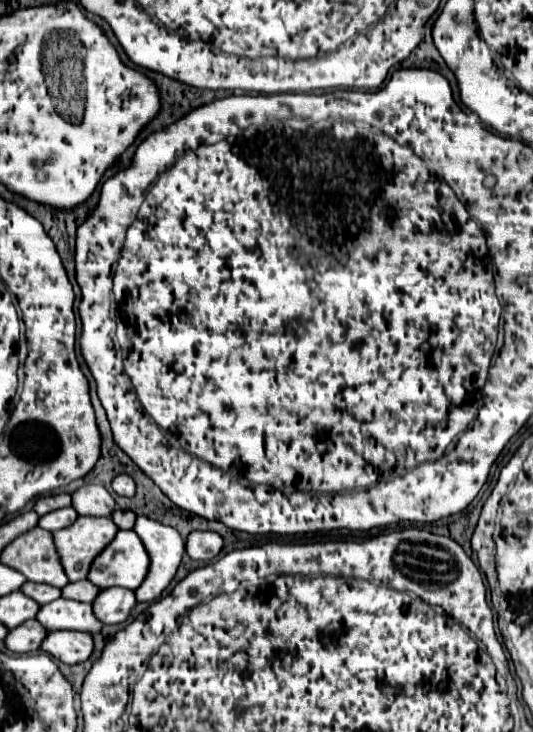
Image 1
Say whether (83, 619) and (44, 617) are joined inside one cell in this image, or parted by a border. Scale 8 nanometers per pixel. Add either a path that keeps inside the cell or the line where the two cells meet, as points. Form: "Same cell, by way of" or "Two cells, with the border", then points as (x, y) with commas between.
Same cell, by way of (64, 620)

